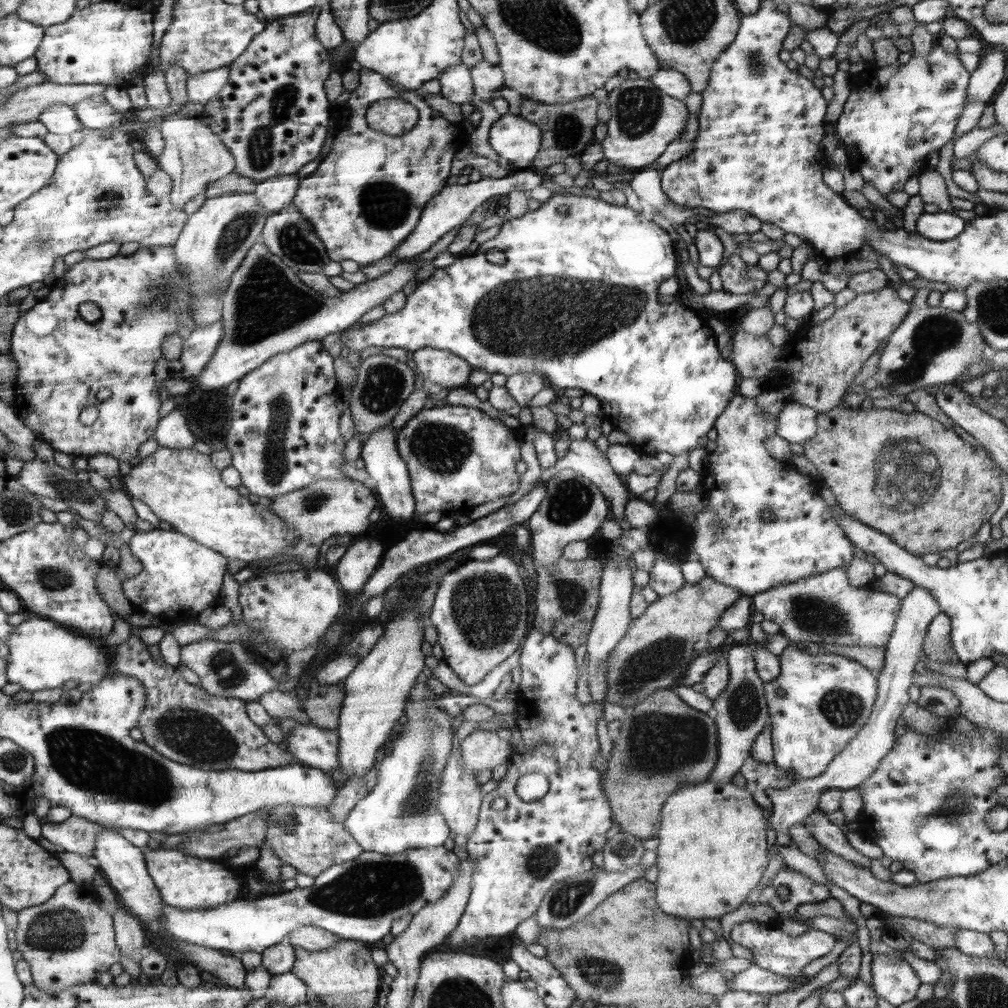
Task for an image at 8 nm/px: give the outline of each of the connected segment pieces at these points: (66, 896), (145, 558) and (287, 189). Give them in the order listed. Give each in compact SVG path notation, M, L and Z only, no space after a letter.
M70 881L62 885L53 898L44 904L23 908L17 912L18 926L12 932L16 950L28 962L32 969L33 984L42 992L54 994L77 984L95 982L103 972L109 972L112 966L112 936L115 922L106 910L100 908L100 902L94 894L82 894L78 886Z
M155 528L150 532L136 533L130 539L130 550L135 558L142 564L142 572L138 576L120 580L124 595L130 601L134 610L148 612L160 620L167 622L170 626L176 626L187 618L194 618L204 611L208 606L216 605L220 588L222 588L222 576L226 572L228 560L218 554L214 549L206 548L192 537L184 533Z
M294 173L275 176L257 183L253 193L262 205L264 214L276 214L292 204L300 181L298 173Z

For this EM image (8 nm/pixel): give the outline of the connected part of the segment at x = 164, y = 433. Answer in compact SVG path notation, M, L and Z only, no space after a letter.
M173 410L157 424L155 440L160 447L185 449L194 446L197 437L180 410Z

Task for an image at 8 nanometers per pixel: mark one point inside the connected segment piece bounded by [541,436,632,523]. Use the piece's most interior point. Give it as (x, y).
(583, 457)

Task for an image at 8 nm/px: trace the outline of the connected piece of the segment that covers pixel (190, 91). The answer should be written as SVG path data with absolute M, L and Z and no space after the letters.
M223 66L210 72L201 72L187 79L186 96L192 103L206 105L224 89L230 77L230 67Z

